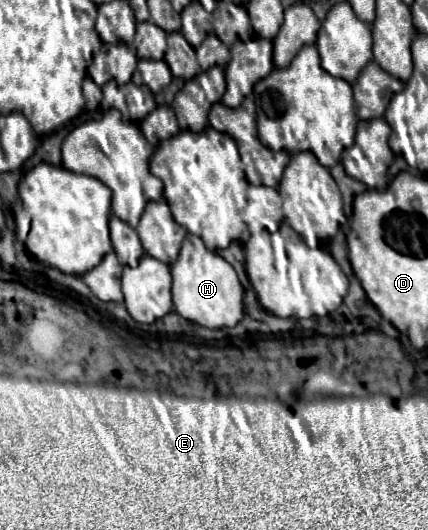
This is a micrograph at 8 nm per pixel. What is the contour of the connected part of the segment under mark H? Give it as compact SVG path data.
M186 235L178 259L170 265L172 271L172 301L174 311L202 327L220 329L234 327L244 317L244 289L234 267L218 253L206 249L198 235Z

